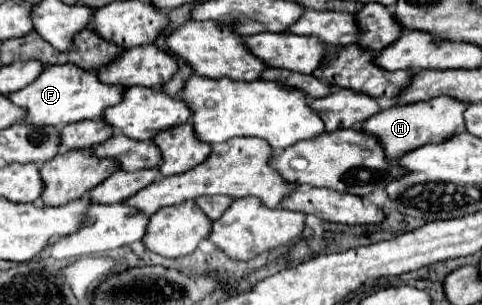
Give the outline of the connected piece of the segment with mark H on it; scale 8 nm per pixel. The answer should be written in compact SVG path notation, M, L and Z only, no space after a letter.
M438 96L438 98L426 100L426 102L408 104L408 106L392 106L380 114L374 114L366 122L362 122L358 128L364 134L374 136L384 146L386 160L394 162L398 156L402 156L414 148L420 148L430 142L444 142L444 140L452 138L454 134L466 132L464 118L462 118L464 110L466 110L464 102L458 102L448 96Z

